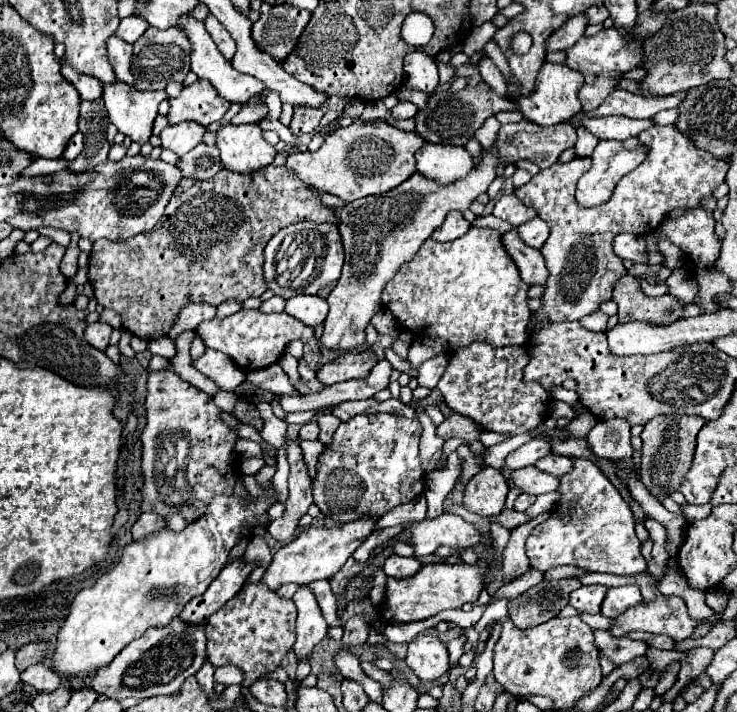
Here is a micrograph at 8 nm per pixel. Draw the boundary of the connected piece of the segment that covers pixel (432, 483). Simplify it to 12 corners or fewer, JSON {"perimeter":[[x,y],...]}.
{"perimeter":[[458,454],[426,476],[428,518],[444,510],[444,498],[460,476]]}

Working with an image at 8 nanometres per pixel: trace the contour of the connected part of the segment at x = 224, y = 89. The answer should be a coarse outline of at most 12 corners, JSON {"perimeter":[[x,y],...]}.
{"perimeter":[[178,18],[190,38],[192,72],[224,100],[248,102],[262,82],[232,68],[204,22]]}

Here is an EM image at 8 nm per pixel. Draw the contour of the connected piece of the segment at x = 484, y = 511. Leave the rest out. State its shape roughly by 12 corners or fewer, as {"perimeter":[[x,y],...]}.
{"perimeter":[[484,466],[464,490],[464,508],[490,518],[502,512],[508,482]]}

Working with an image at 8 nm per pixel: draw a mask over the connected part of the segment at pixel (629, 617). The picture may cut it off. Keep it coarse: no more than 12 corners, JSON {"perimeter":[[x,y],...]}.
{"perimeter":[[658,596],[614,618],[612,634],[692,636],[680,596]]}

